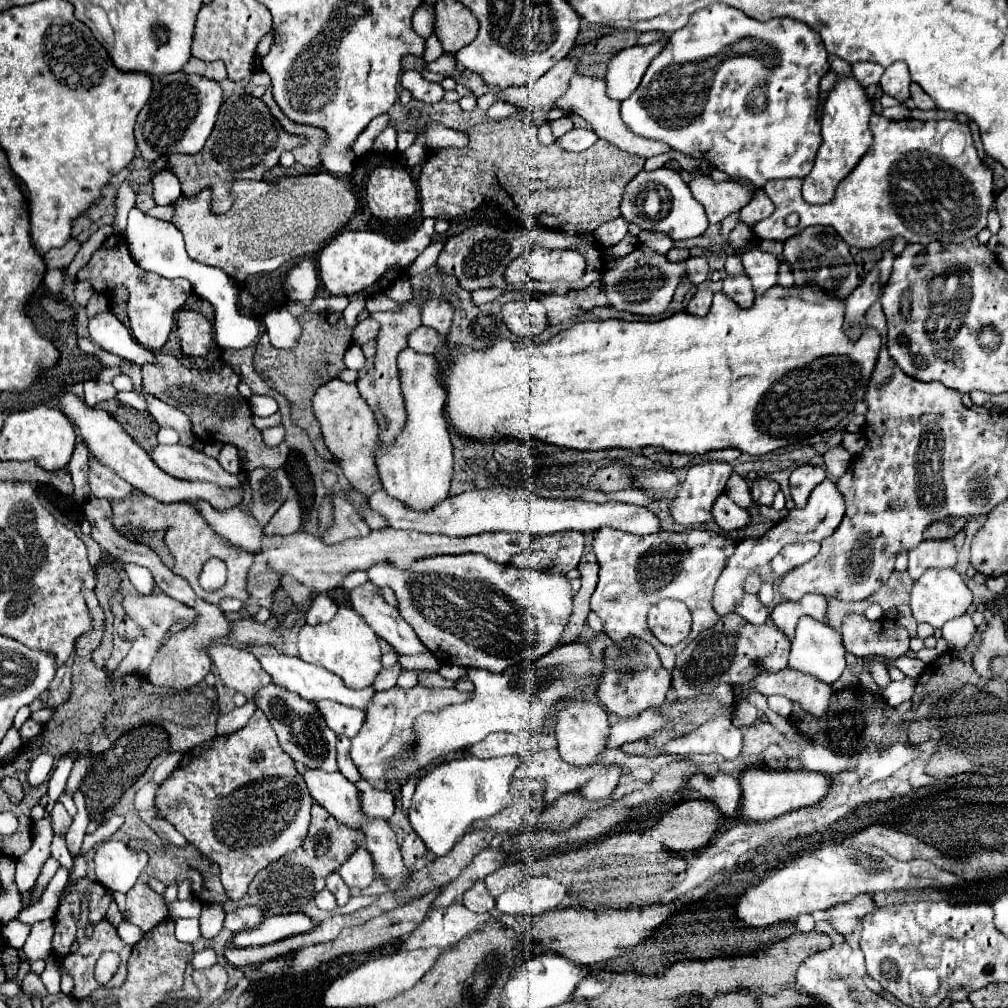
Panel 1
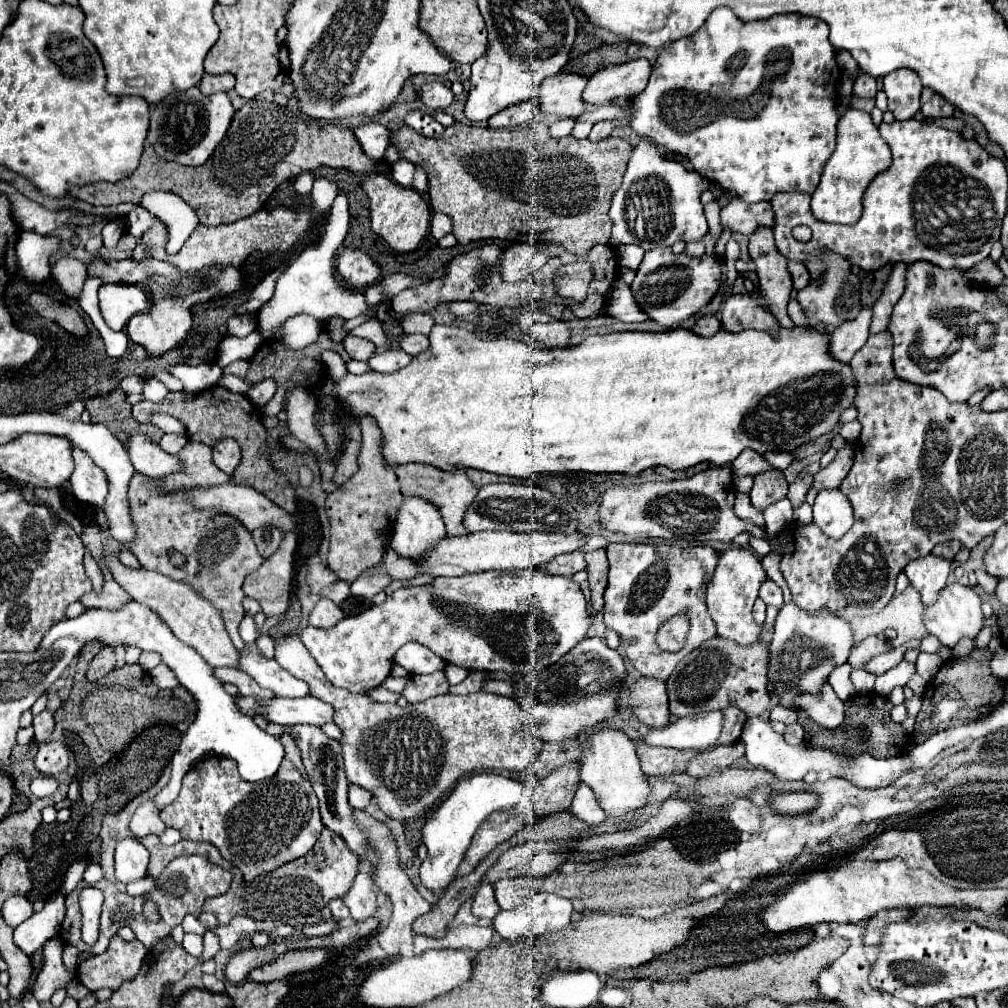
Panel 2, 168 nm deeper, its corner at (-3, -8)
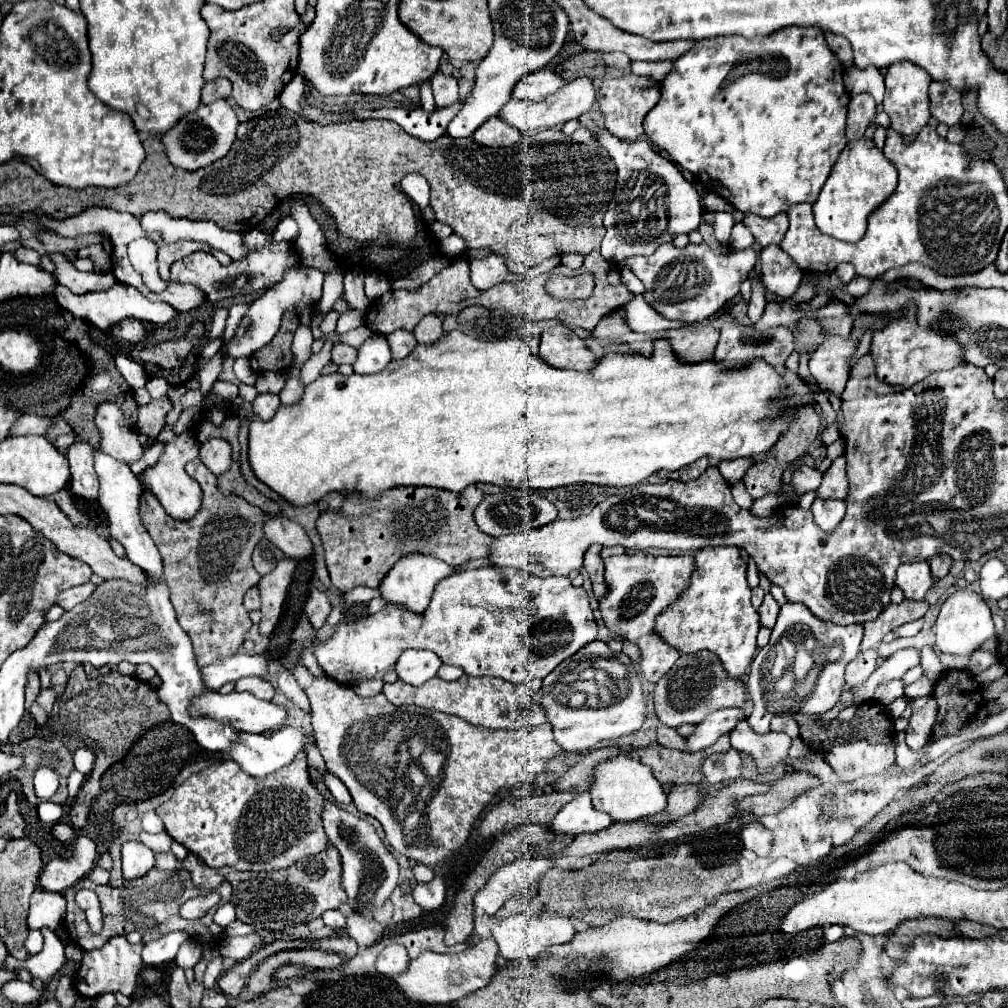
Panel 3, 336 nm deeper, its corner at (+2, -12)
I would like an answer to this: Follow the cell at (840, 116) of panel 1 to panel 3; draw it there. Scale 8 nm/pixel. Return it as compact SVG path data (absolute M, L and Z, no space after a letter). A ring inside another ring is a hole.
M860 138L846 144L842 150L838 162L832 168L832 174L828 176L818 202L814 208L816 226L820 232L838 238L842 242L858 242L866 234L868 216L882 206L890 194L894 194L898 186L898 172L896 168L886 160L886 156L874 146L872 140Z

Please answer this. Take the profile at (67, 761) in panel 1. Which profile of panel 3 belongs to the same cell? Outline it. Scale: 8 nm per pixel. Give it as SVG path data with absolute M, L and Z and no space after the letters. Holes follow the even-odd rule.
M44 930L42 936L44 936L42 952L28 956L24 962L16 960L16 968L24 968L30 974L34 974L34 978L38 978L42 984L48 984L56 974L60 974L66 962L66 954L64 944L52 930Z

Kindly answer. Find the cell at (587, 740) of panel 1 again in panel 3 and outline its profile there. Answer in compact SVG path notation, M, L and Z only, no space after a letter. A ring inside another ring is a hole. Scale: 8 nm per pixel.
M624 754L596 766L590 794L592 794L592 806L596 810L610 814L614 822L642 820L646 816L658 814L666 808L666 794L664 794L660 782L650 772L650 768L646 768L646 764L642 764L640 760L634 760Z

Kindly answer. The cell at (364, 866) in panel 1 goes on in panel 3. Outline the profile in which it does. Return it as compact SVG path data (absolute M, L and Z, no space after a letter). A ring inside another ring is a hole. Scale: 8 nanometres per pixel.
M352 912L350 916L346 916L348 924L346 924L346 932L348 936L362 948L368 948L368 946L374 946L380 938L382 938L382 932L384 928L378 926L376 922L370 922L366 918L362 918L360 914Z

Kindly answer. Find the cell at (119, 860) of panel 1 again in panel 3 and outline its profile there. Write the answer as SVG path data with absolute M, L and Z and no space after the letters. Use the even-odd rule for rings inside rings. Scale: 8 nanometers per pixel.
M124 842L122 846L122 872L126 880L140 878L154 868L154 852L142 842Z

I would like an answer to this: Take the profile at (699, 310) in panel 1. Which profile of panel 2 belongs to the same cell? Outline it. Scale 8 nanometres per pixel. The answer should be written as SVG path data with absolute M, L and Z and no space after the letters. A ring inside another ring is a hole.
M707 314L707 316L701 316L695 326L693 326L693 332L695 334L701 334L701 336L711 336L719 330L719 320L713 316L713 314Z

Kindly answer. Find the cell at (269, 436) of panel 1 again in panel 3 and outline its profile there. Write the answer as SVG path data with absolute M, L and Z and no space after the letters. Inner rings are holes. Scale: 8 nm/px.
M258 394L256 400L252 402L254 406L254 414L258 414L262 420L270 420L274 416L274 412L280 406L280 396L278 394Z

